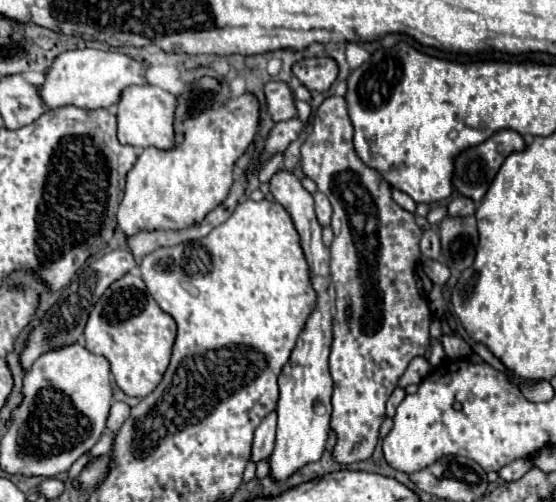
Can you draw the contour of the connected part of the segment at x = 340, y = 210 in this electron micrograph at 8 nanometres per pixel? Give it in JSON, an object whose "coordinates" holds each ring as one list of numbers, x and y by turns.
{"coordinates":[[328,97,314,113,314,121,312,121,312,129,304,141,304,145,301,146,301,165,302,171,306,177,310,177,316,185,318,185,318,191,322,191,330,203,332,203,332,209,334,209,334,215,332,215,332,231,334,231,334,241,330,245,330,253,332,253,332,263,330,263,330,271,332,271,332,281,334,281,334,287,336,287,336,317,334,317,334,341,332,341,332,351,330,351,330,373,332,373,332,379,334,379,334,395,332,395,332,429,336,431,338,435,338,443,334,447,334,459,338,463,356,463,356,461,364,461,372,455,374,447,376,447,376,441,378,441,378,429,386,417,386,401,392,393,392,389,398,385,400,377,404,375,408,363,416,357,416,355,424,355,426,349,430,347,430,335,428,335,428,325,430,325,430,319,432,319,432,313,430,313,430,307,428,307,428,299,418,291,416,287,416,279,414,279,414,273,416,273,416,265,420,261,420,237,422,237,422,229,416,225,414,221,414,215,404,211,394,199,392,199,392,187,388,181,382,179,382,175,368,167,366,163,362,163,362,159,356,155,354,151,354,145,352,145,352,123,350,123,350,117,348,117,348,111,346,111,346,101,344,97]]}

